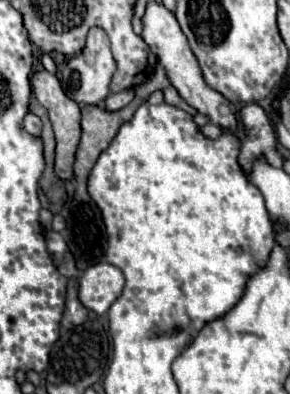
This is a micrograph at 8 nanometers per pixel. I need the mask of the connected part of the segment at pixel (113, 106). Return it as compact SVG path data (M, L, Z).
M127 89L127 91L121 91L121 93L109 93L103 105L105 105L107 111L119 111L125 105L129 105L131 99L133 99L133 91Z

